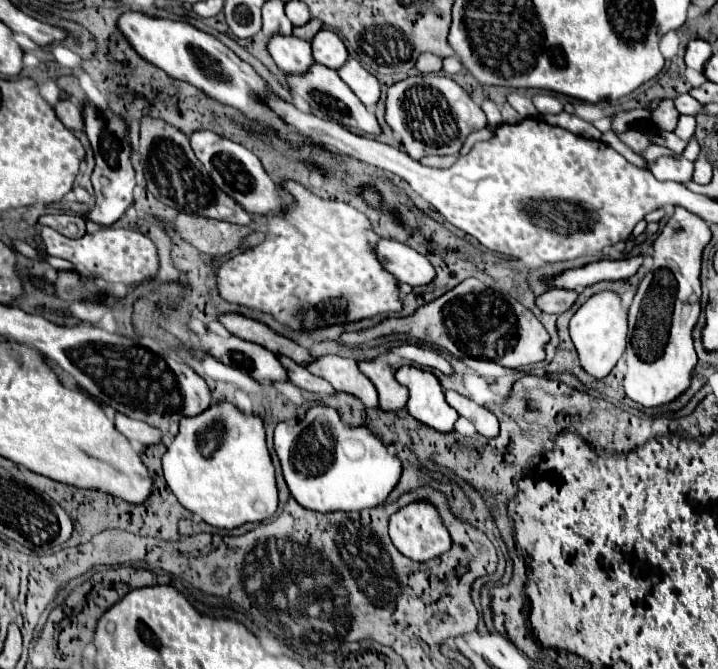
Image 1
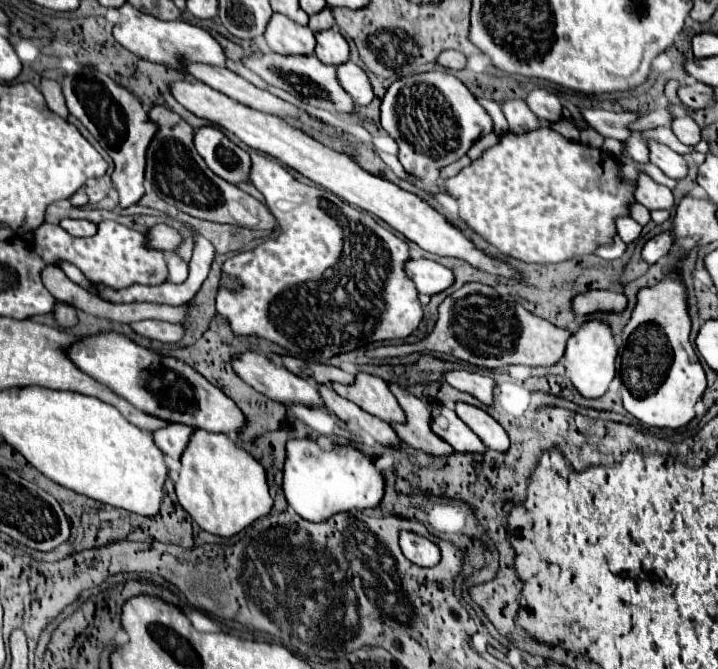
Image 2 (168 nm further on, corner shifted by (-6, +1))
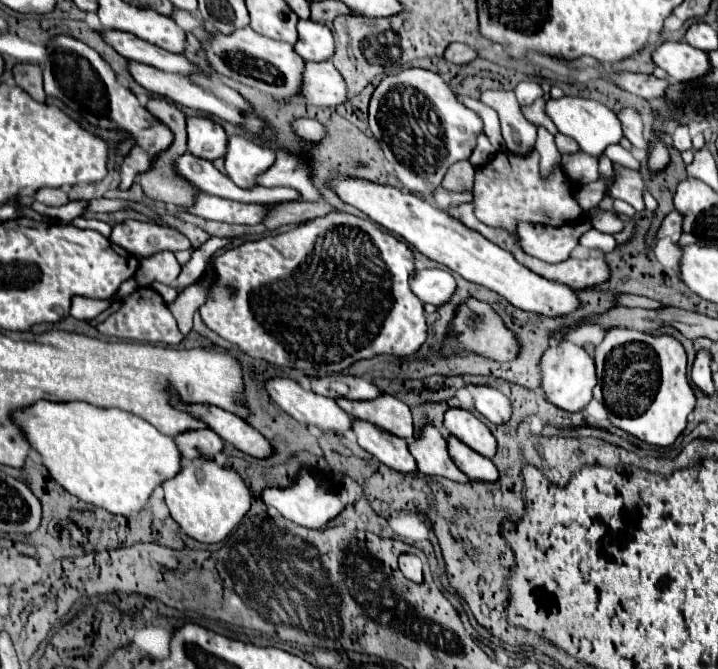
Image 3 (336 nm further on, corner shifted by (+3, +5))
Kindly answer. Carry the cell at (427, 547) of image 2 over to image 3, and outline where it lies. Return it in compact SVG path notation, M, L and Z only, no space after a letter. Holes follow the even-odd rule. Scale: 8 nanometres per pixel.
M400 554L400 570L406 578L414 580L414 582L422 582L422 562L418 556L414 554Z

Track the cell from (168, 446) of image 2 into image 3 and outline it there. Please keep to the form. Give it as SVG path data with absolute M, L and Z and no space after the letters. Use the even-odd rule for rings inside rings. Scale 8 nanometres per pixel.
M198 428L198 430L186 430L174 436L174 442L182 454L182 460L194 460L194 458L214 458L222 450L222 438L210 430L210 428Z

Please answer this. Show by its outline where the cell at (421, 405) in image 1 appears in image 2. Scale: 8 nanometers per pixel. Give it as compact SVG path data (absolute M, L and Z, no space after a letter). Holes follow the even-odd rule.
M433 404L433 432L437 432L445 442L449 442L457 452L465 454L485 454L485 444L477 438L469 426L465 426L457 414L451 408L445 408L443 404Z

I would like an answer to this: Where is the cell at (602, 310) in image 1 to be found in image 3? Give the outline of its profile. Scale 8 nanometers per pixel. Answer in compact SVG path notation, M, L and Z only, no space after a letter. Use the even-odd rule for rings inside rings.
M562 340L556 346L550 346L542 356L542 390L548 400L564 410L576 412L582 410L592 400L592 388L596 386L596 364L594 356L588 354L582 346Z

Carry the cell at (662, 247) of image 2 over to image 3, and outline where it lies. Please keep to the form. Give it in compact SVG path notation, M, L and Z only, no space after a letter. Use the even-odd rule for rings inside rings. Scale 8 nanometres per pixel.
M674 210L674 212L670 212L670 214L662 220L662 224L660 224L658 232L656 232L656 238L668 238L668 240L672 240L672 242L678 242L678 240L680 240L680 234L682 234L682 218L680 218L680 214Z

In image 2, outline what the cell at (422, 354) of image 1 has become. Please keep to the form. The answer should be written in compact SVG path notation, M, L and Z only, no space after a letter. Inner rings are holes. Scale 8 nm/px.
M455 370L455 372L447 372L445 380L461 390L471 394L473 398L477 398L483 406L493 406L493 390L495 390L495 380L487 374L479 374L479 372L467 372L467 370Z

